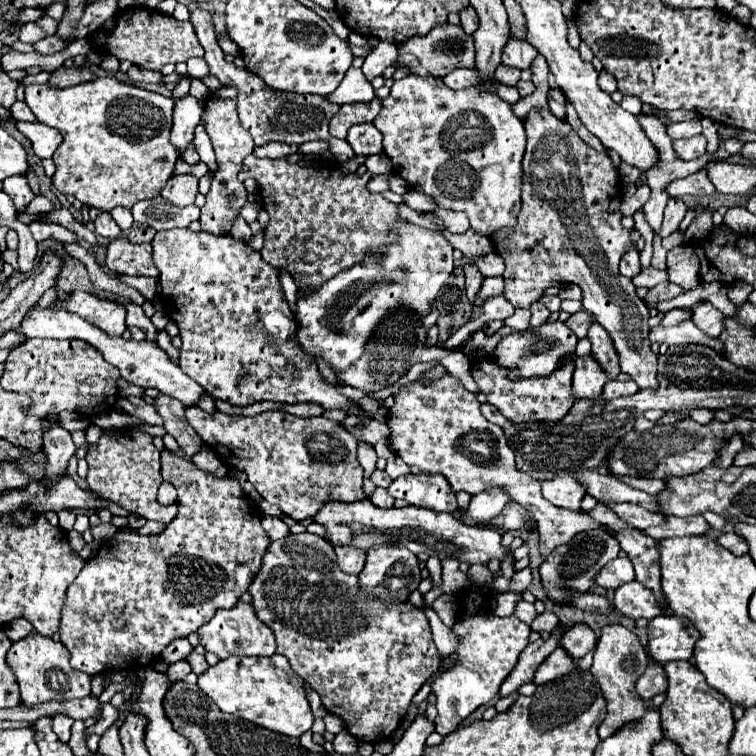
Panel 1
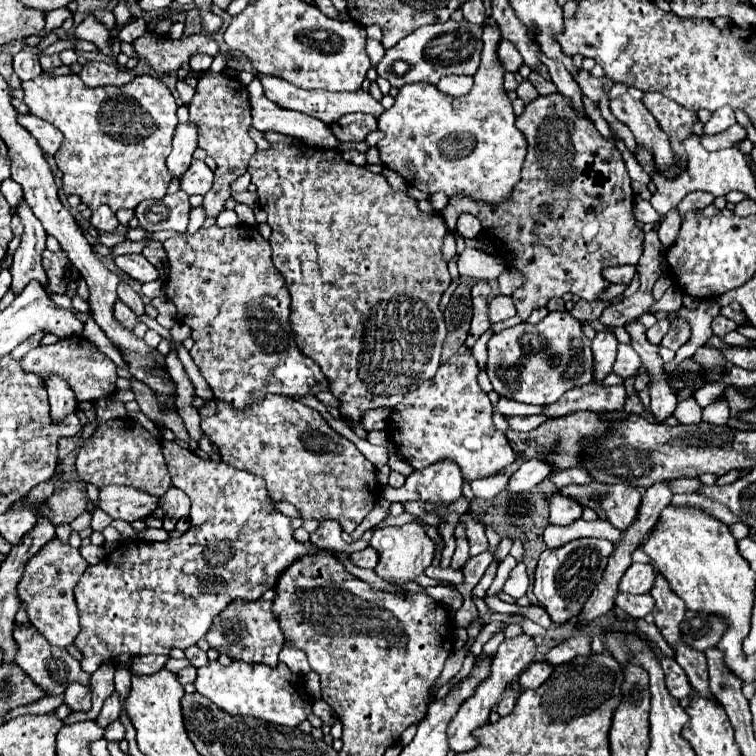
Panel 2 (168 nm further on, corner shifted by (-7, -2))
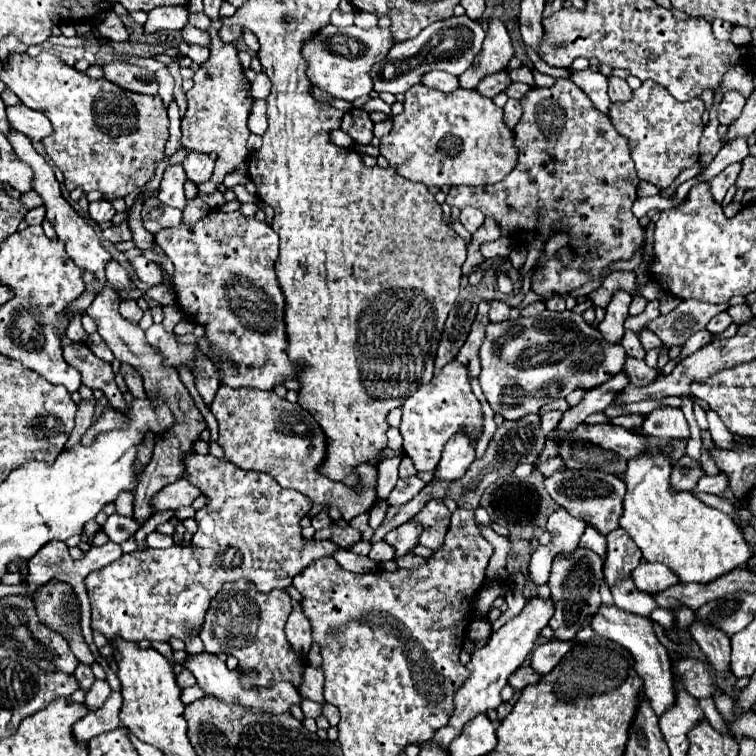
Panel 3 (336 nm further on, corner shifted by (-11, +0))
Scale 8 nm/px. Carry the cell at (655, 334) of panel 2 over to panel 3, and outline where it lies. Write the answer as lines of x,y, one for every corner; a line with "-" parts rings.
642,330
638,334
638,338
640,338
640,344
644,346
644,350
652,350
652,348
660,348
662,346
662,340
656,334
652,334
650,330

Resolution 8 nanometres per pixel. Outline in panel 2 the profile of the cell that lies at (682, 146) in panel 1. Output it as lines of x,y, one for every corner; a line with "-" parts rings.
734,124
732,128
720,132
720,134
714,134
714,136
704,136
702,138
702,146
708,150
708,152
716,152
716,150
722,150
722,148
728,148
732,144
736,144
738,140
742,140
746,136
746,130
740,126
740,124

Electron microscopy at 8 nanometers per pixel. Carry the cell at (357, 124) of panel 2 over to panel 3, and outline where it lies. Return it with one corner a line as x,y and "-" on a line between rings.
348,110
342,120
342,130
356,142
356,144
370,144
372,140
372,120
364,110

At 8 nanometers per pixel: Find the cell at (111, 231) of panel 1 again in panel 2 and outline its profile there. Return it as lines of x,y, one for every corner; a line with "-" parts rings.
100,206
100,208
92,214
90,222
94,224
94,228
96,228
98,232
104,232
104,234
116,232
116,228
120,226
120,222
118,222
116,214
114,214
108,206

